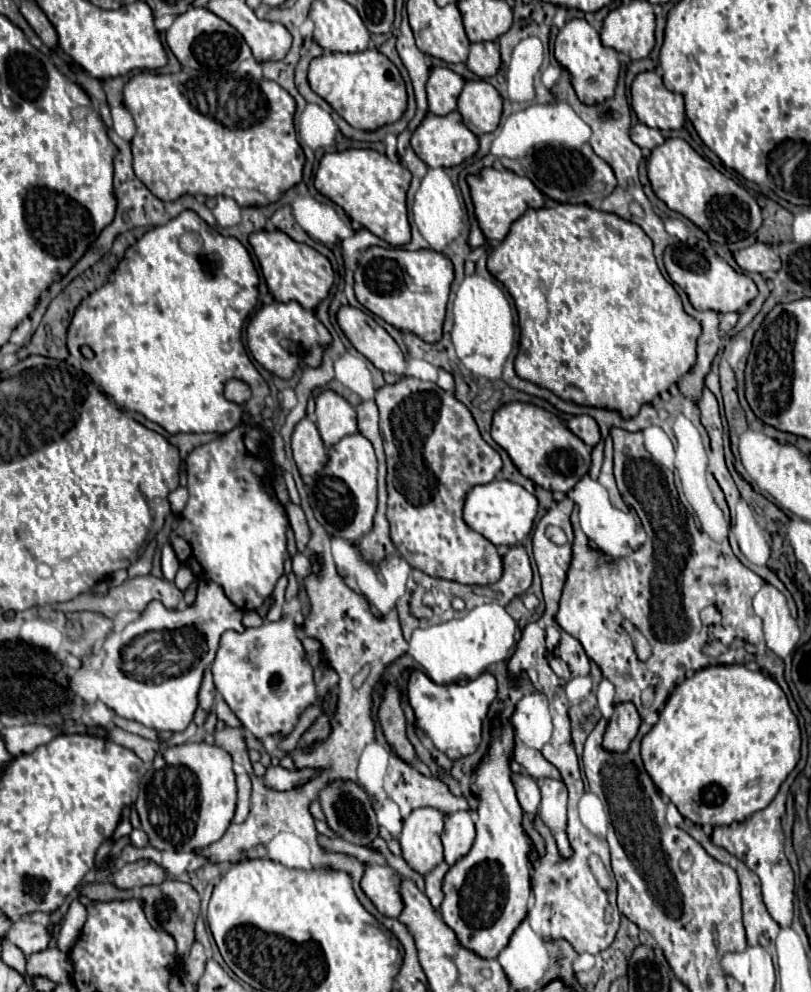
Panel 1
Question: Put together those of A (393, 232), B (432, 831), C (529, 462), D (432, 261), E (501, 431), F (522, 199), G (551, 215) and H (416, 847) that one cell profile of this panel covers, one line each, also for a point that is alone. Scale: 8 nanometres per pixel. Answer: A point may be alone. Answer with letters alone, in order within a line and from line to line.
A
B H
C E
D
F
G

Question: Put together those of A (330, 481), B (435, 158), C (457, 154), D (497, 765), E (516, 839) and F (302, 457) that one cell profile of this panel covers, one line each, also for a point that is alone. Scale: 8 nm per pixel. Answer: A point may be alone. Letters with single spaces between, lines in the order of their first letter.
A
B C
D E
F

